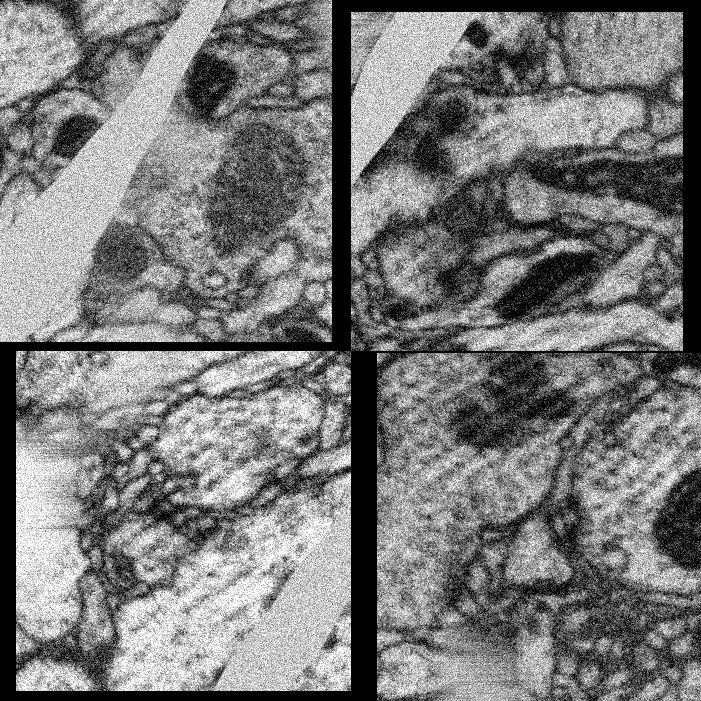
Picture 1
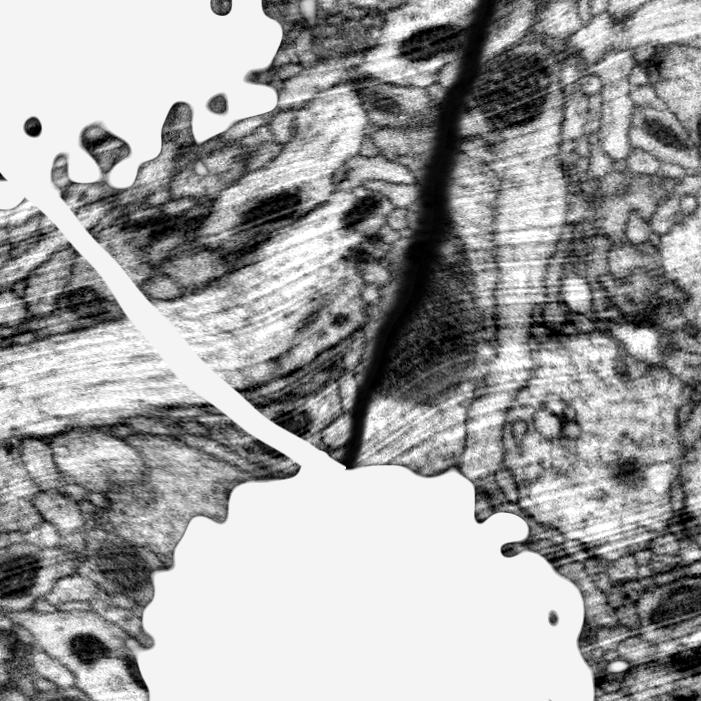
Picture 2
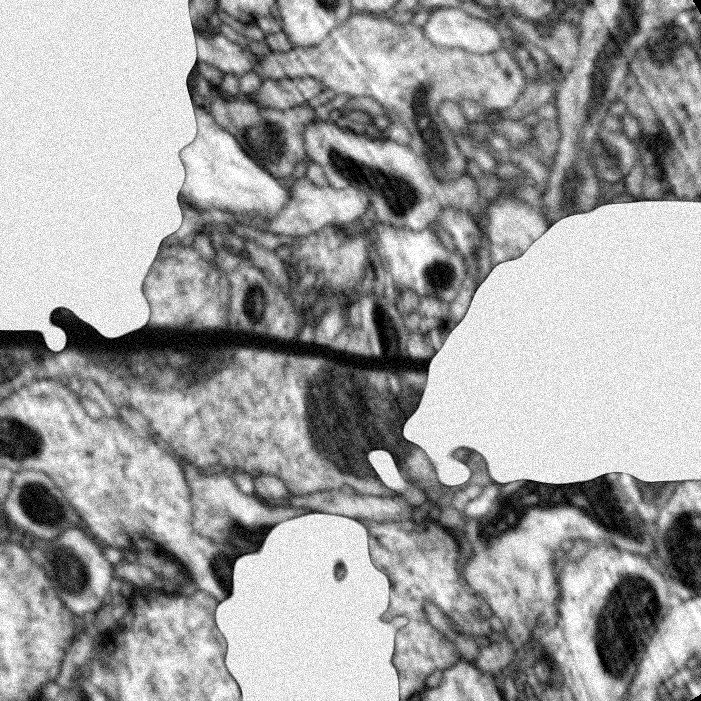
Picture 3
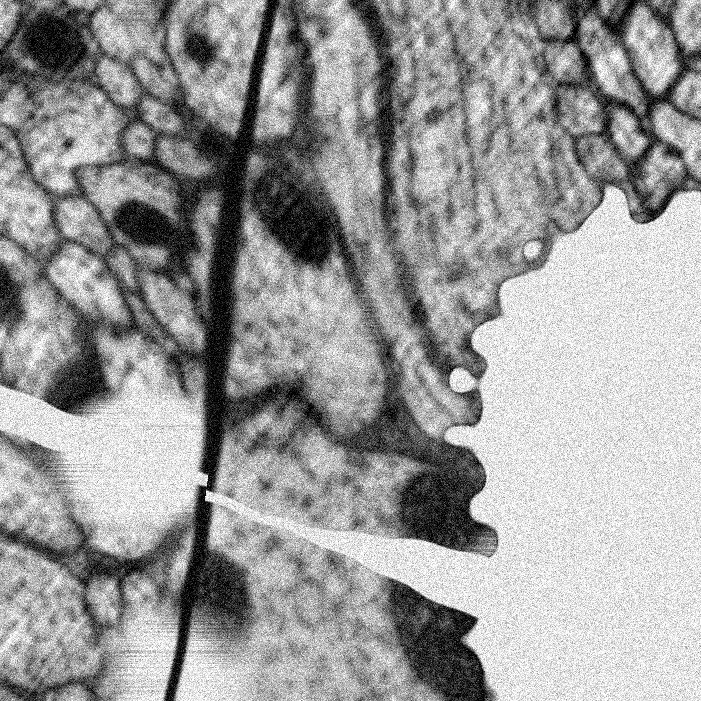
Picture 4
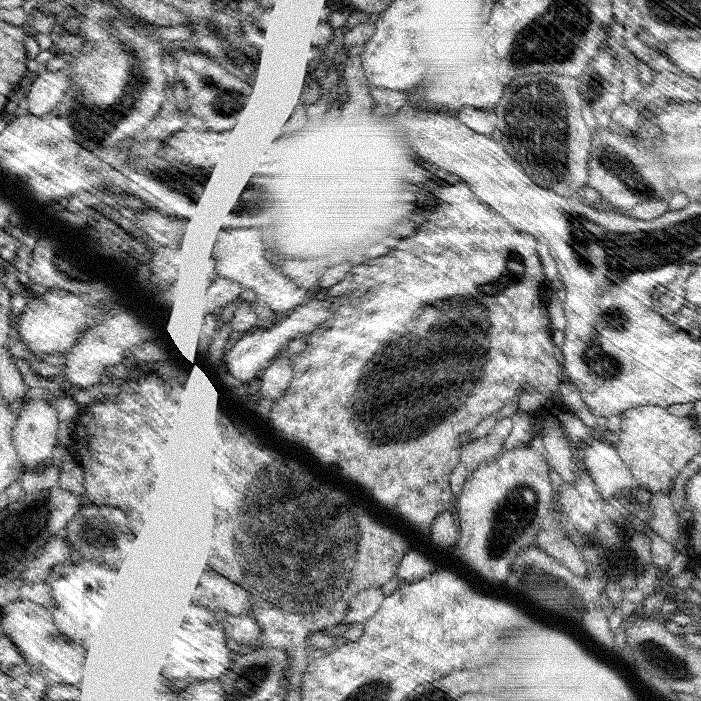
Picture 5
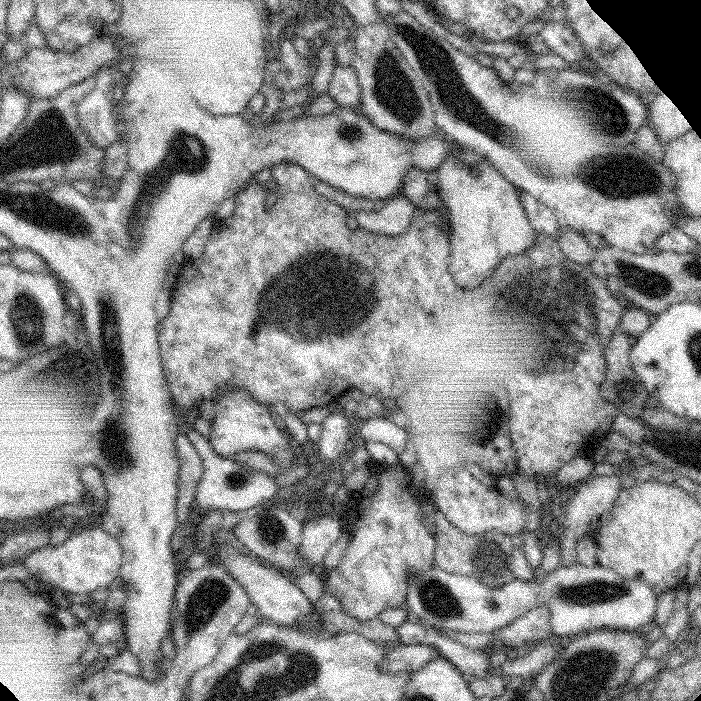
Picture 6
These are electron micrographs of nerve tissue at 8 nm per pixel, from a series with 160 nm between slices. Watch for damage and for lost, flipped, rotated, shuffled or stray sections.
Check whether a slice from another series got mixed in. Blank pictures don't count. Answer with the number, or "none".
4

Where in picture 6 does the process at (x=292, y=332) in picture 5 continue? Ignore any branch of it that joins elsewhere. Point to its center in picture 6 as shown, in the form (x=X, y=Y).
(x=379, y=429)

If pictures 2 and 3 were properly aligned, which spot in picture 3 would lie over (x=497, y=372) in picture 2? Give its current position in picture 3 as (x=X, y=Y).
(x=381, y=505)

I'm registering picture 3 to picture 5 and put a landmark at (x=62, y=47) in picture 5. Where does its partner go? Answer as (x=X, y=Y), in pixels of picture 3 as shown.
(x=488, y=0)

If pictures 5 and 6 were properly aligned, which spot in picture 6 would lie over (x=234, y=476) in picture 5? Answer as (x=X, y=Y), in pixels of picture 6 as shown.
(x=533, y=388)

